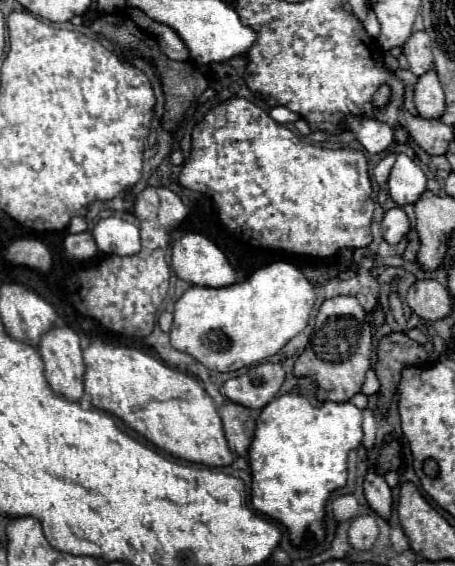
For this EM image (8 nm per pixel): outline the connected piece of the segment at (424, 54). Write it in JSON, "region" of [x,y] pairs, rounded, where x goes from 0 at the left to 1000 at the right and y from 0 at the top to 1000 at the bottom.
{"region":[[[910,57],[897,74],[888,78],[888,99],[901,113],[901,124],[914,134],[927,134],[936,127],[945,127],[945,120],[954,120],[954,106],[949,106],[949,78],[945,78],[945,64],[936,64],[936,57]]]}

